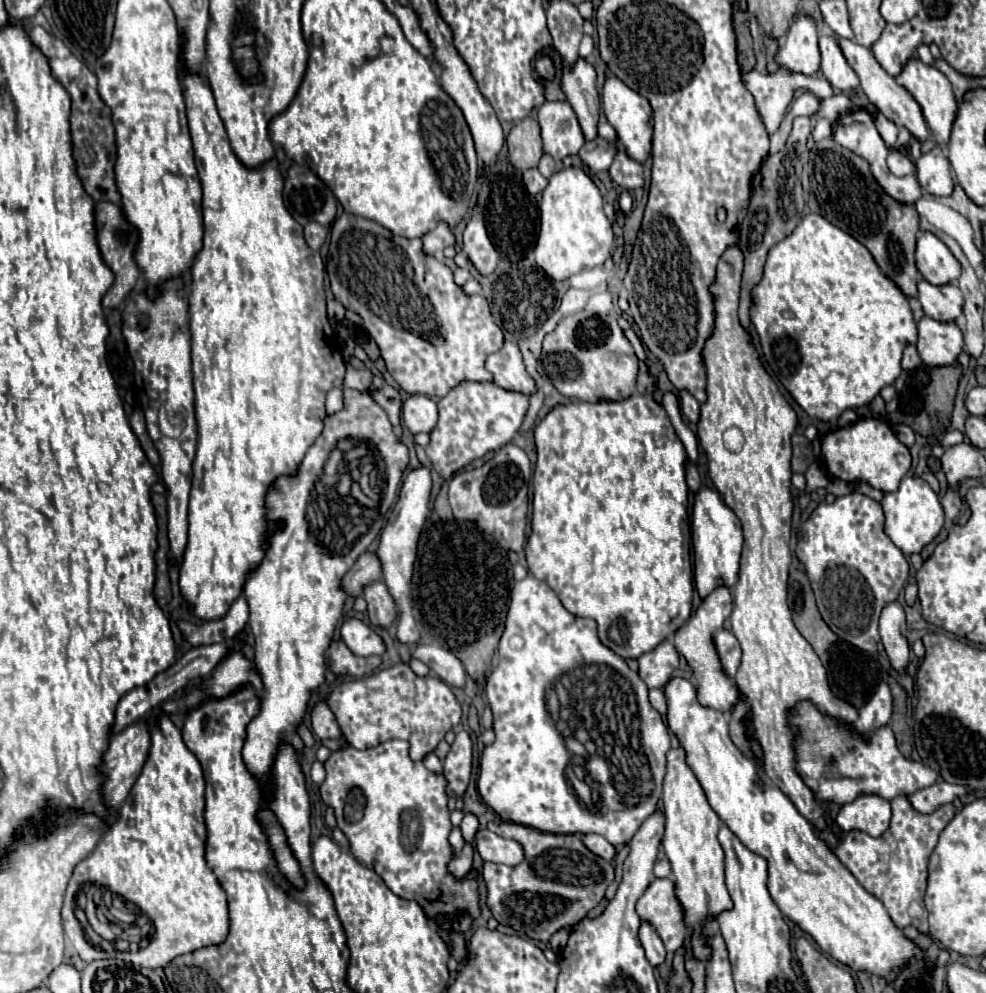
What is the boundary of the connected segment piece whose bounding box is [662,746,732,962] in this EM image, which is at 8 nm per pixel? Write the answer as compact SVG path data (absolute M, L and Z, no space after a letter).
M672 748L668 752L668 768L664 776L664 812L666 812L666 834L664 834L664 852L672 864L676 876L676 894L682 902L686 926L692 928L692 948L694 956L700 960L710 958L710 948L704 946L702 926L706 916L718 916L722 910L732 906L730 894L724 884L724 850L718 842L720 818L710 808L706 794L686 764L684 748Z

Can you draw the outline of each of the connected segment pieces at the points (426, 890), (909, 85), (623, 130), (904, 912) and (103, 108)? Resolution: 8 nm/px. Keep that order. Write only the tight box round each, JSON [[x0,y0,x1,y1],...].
[[320,740,480,962],[896,58,958,148],[602,76,652,164],[834,796,952,932],[28,26,122,204]]

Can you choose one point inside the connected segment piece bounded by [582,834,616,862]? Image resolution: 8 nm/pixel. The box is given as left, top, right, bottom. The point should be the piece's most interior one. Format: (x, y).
(595, 843)

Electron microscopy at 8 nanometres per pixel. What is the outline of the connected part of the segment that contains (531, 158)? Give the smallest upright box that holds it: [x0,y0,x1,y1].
[506,116,542,170]

